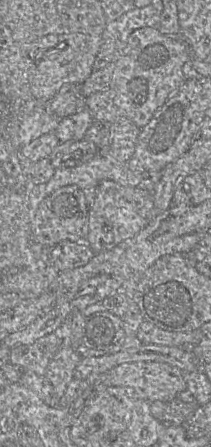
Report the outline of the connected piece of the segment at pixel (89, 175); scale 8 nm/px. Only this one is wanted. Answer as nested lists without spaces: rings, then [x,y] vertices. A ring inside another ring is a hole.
[[[100,154],[78,166],[57,168],[54,176],[47,183],[31,183],[29,187],[30,206],[36,213],[41,202],[55,190],[74,185],[83,191],[90,210],[94,203],[96,188],[104,180],[129,186],[126,165],[114,161],[107,154]]]

